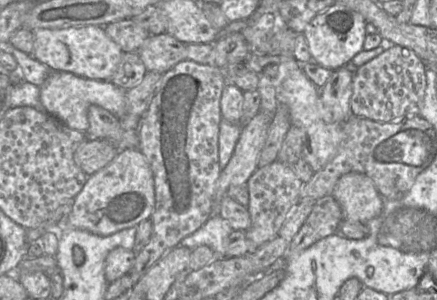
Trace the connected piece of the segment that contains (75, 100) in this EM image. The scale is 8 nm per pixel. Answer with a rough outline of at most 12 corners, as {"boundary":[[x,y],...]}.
{"boundary":[[51,71],[39,88],[42,110],[86,132],[88,109],[121,118],[126,90],[110,80]]}

